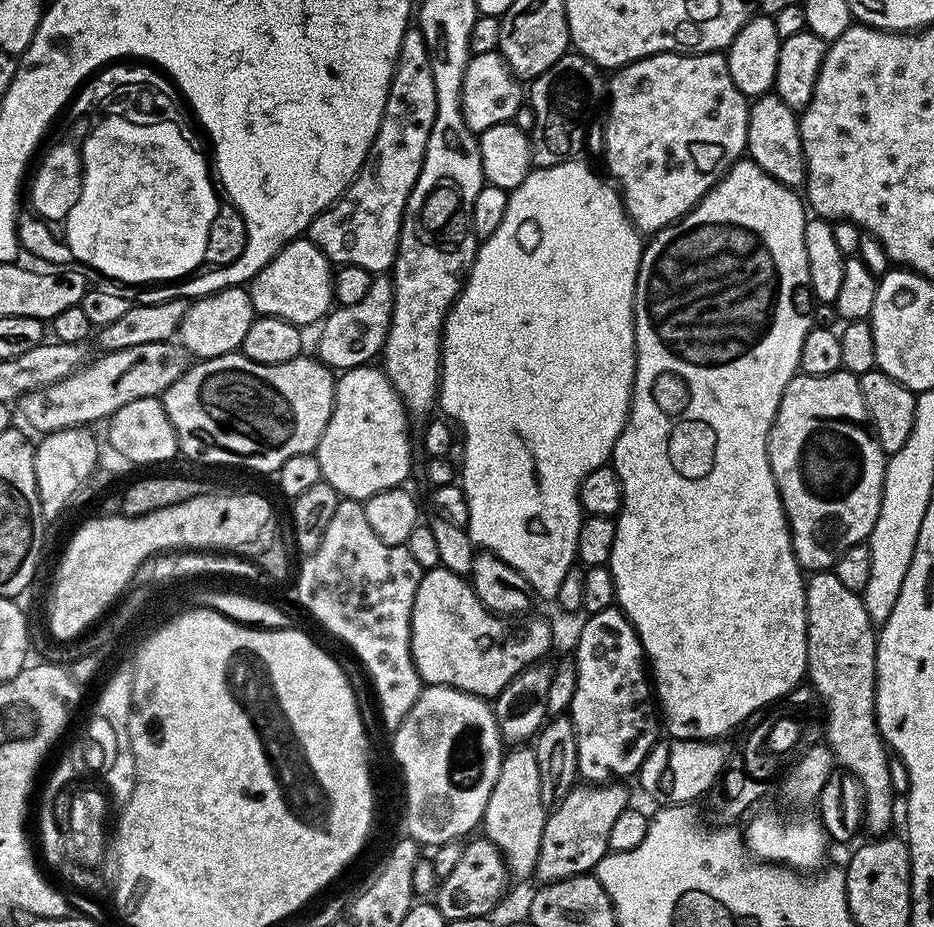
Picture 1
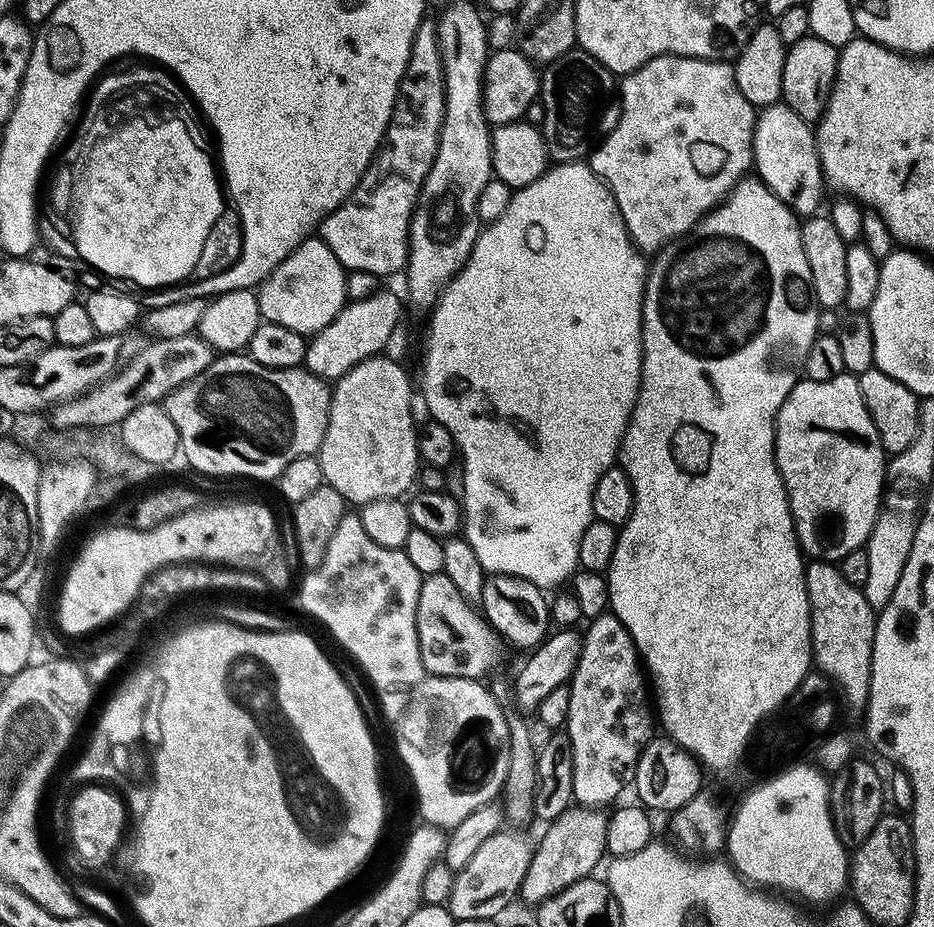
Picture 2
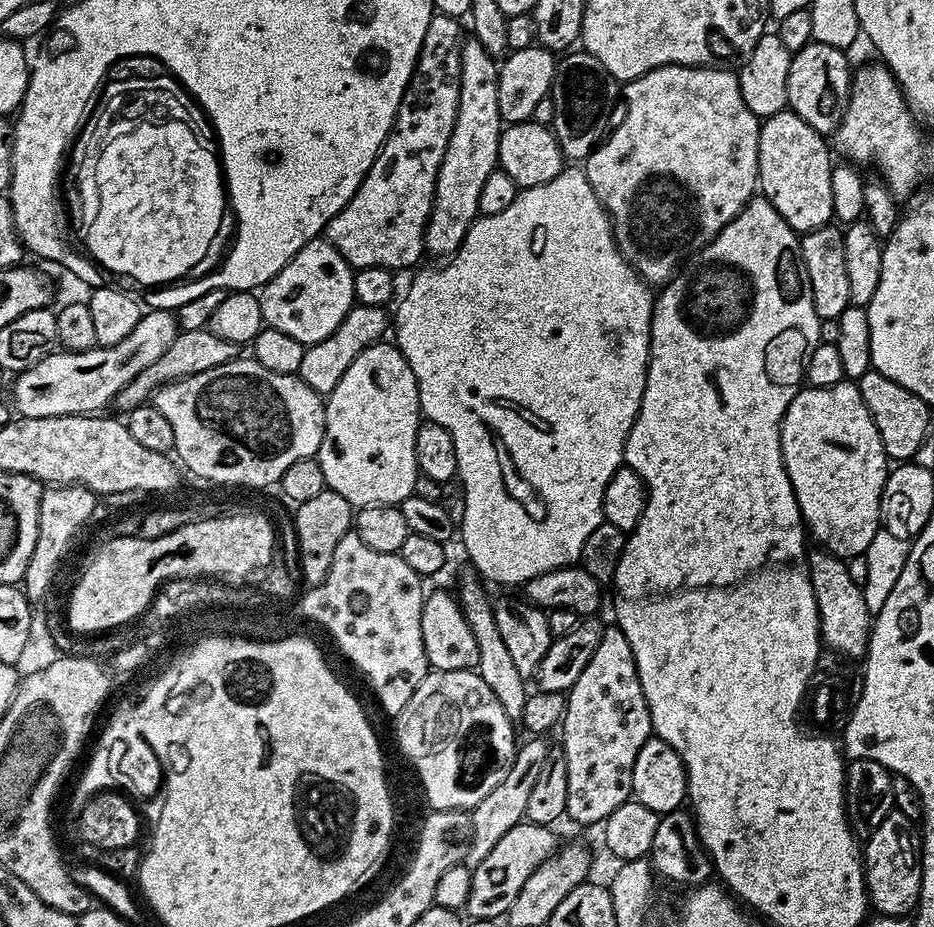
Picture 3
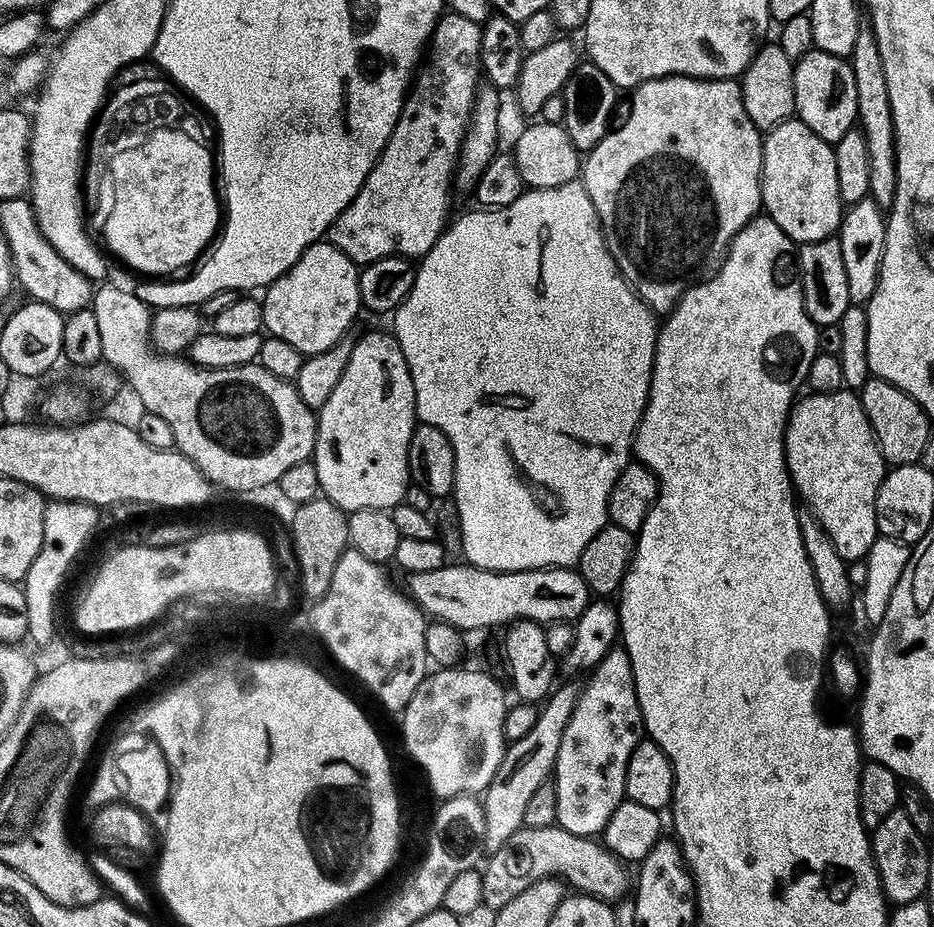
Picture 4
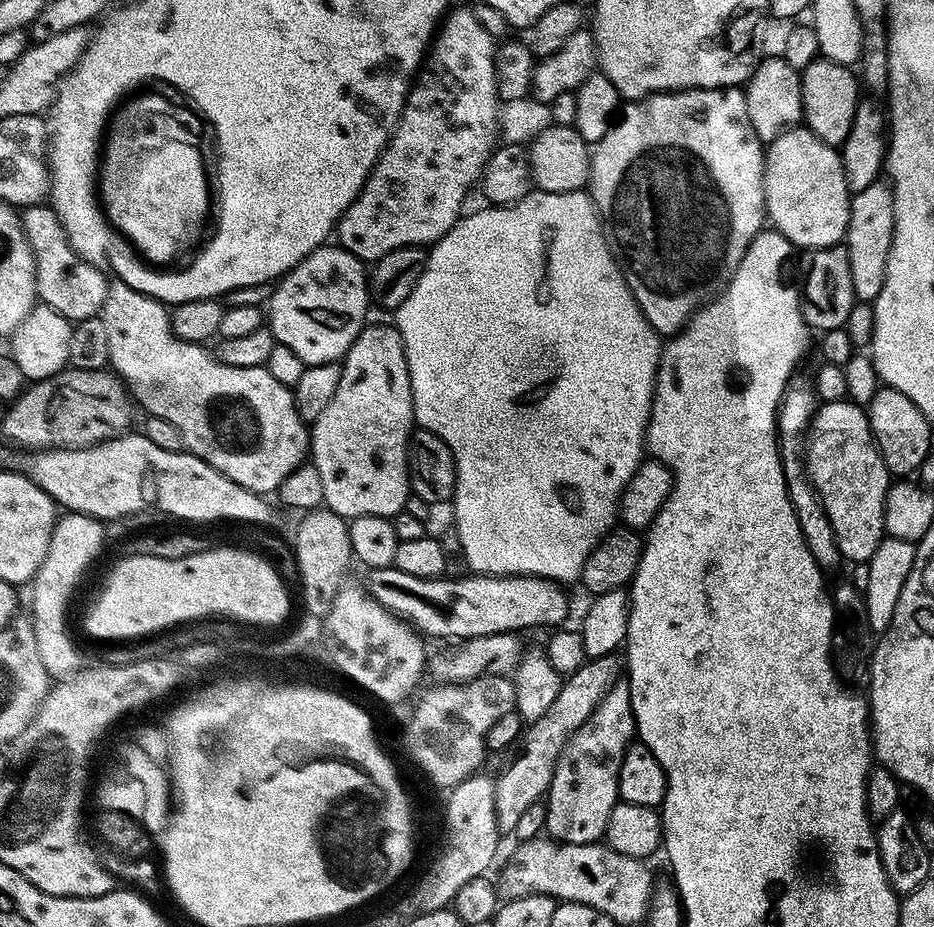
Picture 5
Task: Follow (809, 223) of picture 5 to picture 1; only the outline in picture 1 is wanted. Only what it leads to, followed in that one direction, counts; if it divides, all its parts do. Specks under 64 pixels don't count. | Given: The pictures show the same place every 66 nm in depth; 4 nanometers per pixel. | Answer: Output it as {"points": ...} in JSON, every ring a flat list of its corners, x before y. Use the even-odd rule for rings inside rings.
{"points":[[775,94,757,96,748,110,747,155,759,168,766,170,785,187,796,190,805,183,804,151,800,141,800,121,797,113]]}

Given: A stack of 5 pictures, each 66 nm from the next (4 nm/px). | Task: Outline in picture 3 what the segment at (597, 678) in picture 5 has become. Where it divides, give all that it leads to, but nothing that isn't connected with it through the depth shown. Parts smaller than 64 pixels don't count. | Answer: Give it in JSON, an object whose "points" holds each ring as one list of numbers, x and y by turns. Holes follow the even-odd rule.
{"points":[[528,738,525,744,523,741,517,747,516,757,506,778,502,778,502,782,498,782,498,786,494,786,494,790,490,790,490,794,486,794,486,798,482,798,482,802,478,802,470,810,472,838,463,858,463,863,467,864,469,868,476,868,478,862,482,862,482,858,486,858,486,854,490,854,490,850,494,850,494,845,502,839,502,834,506,834,506,830,510,830,525,819,530,790,533,789,538,774,541,773,542,764,546,760,550,747,549,741,544,740,547,739]]}

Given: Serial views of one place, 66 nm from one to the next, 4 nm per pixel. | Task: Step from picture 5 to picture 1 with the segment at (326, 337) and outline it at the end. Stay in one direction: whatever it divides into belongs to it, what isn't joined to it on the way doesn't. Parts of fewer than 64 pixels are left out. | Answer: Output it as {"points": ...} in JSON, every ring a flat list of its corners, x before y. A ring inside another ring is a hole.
{"points":[[307,238,289,242,247,285,252,309,261,316,282,318,297,326,319,325,334,307,334,265]]}

